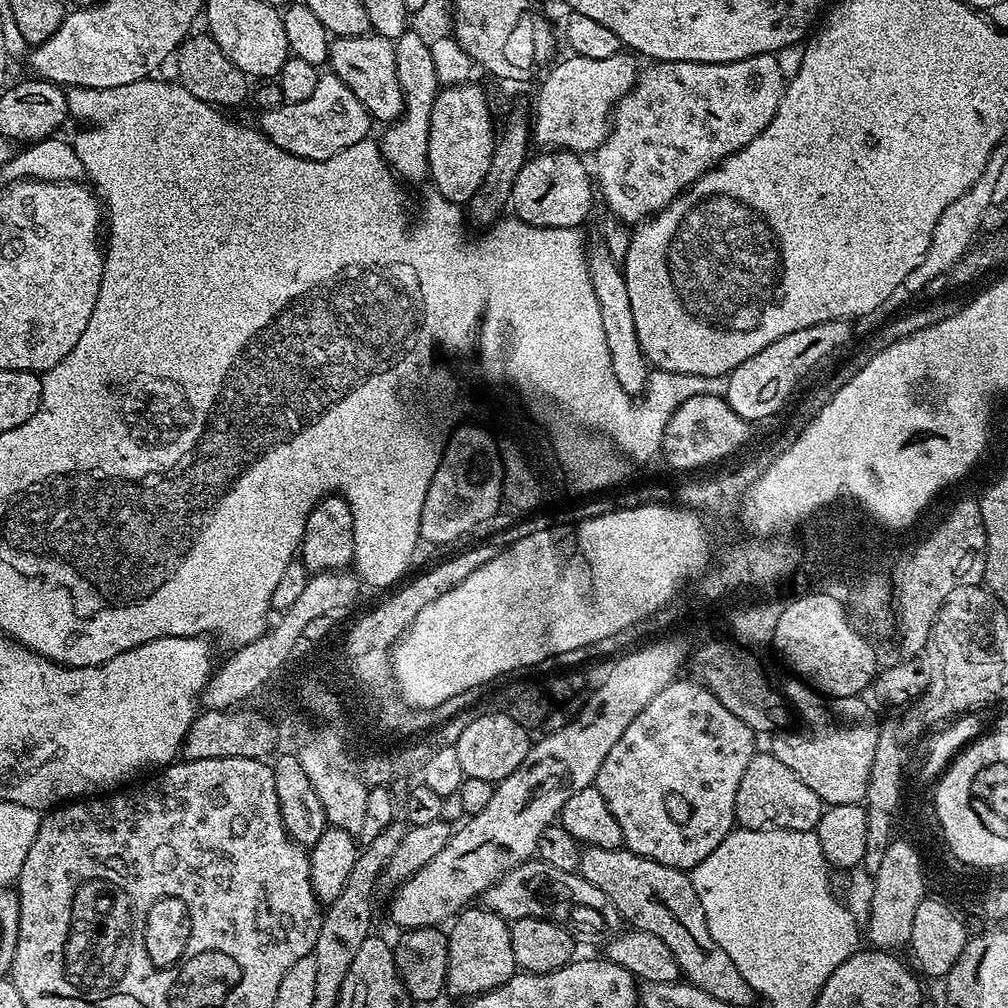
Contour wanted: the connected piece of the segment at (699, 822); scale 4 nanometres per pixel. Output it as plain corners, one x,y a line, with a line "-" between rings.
678,678
673,684
666,686
666,690
662,690
662,694
657,694
651,700
650,706
646,706
646,710
642,710
642,714
638,714
638,718
634,718
634,722
630,722
630,726
626,726
626,734
622,734
622,738
618,738
618,742
614,742
610,754
606,754
606,762
602,762
602,766
598,770
594,787
600,791
602,798
606,798
606,806
610,806
610,814
614,814
618,826
622,826
624,847
629,852
647,860
662,862
662,866
691,870
698,866
698,862
702,862
702,858
706,858
706,854
714,854
716,847
727,838
729,832
733,831
736,824
738,782
742,782
742,774
746,774
746,766
750,766
753,756
757,755
756,740
758,740
758,736
750,726
746,726
746,722
742,722
742,718
734,718
734,714
730,714
730,710
726,710
726,706
722,706
722,702
705,684
695,678
684,679

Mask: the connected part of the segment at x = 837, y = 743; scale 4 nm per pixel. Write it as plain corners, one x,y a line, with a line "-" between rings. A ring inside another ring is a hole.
791,678
784,684
783,695
787,703
796,707
804,723
801,732
773,735
770,754
789,770
794,770
825,805
859,804
870,782
870,766
874,763
874,750
878,747
880,724
867,699
860,696
829,698
813,690
805,681

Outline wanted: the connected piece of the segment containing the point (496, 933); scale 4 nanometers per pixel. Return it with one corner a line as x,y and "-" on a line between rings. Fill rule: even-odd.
469,906
451,921
448,937
447,991
456,996
471,998
494,990
515,976
518,969
512,945
509,921
489,912
483,906

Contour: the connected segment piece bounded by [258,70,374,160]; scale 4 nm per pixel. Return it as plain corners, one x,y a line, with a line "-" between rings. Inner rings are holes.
331,70
321,71
318,86
314,86
314,94
310,94
306,102
285,102
259,115
258,127
264,135
272,137
274,143
287,152
311,160
334,158
334,154
369,139
371,132
368,131
374,127
372,115
358,102
358,94

